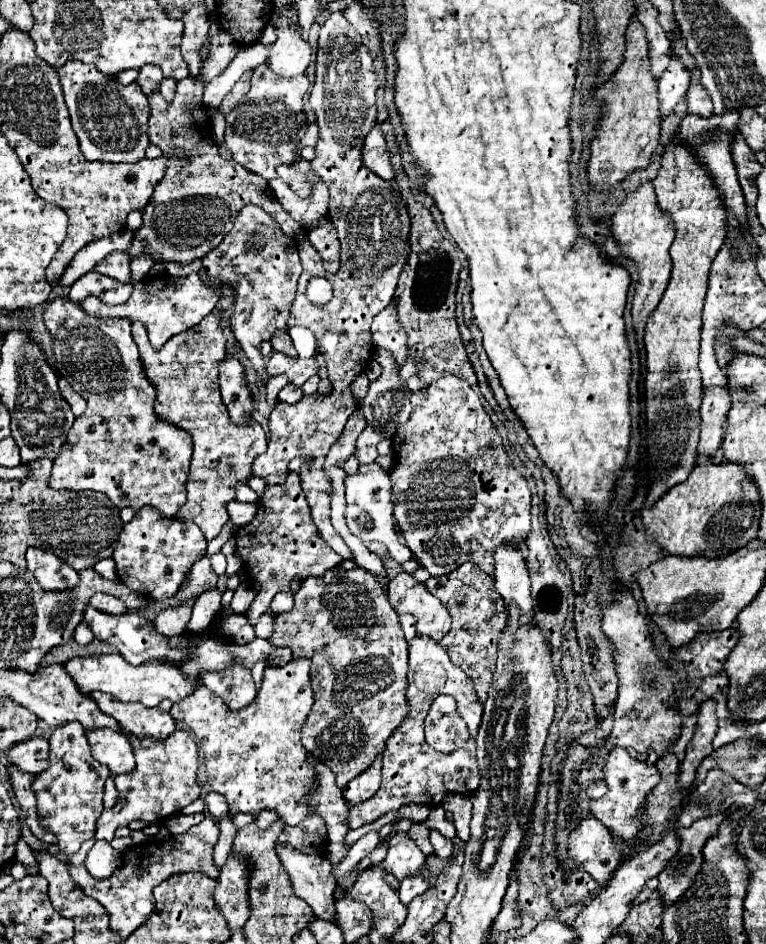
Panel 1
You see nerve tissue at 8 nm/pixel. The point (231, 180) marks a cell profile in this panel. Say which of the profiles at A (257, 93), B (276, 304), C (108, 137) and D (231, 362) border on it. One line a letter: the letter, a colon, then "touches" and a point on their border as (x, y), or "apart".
A: touches (250, 170)
B: touches (237, 215)
C: touches (148, 120)
D: apart

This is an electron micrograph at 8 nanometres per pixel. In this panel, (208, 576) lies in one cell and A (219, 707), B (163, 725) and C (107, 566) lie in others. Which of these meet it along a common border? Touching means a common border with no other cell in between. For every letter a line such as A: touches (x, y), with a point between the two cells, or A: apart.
A: apart
B: apart
C: apart

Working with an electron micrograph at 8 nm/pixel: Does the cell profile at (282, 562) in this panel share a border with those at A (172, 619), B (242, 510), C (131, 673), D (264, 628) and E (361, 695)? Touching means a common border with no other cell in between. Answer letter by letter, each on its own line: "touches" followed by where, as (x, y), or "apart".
A: apart
B: touches (252, 520)
C: apart
D: touches (260, 616)
E: touches (321, 575)

